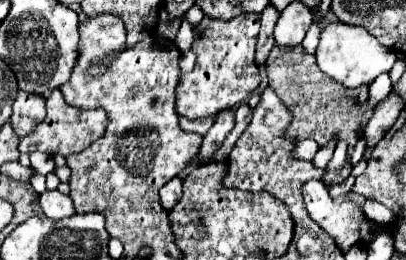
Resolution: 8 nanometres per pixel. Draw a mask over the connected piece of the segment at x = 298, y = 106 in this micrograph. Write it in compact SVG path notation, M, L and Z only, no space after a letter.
M274 46L270 52L270 58L266 60L266 74L268 84L276 92L276 96L290 108L294 114L290 130L286 130L288 138L312 138L318 144L326 144L332 136L340 136L340 140L348 140L348 162L350 154L358 142L356 128L362 120L362 114L368 106L368 90L346 90L344 86L338 86L330 76L326 76L318 64L316 58L306 54L302 46L294 46L294 50L286 50L282 46Z

